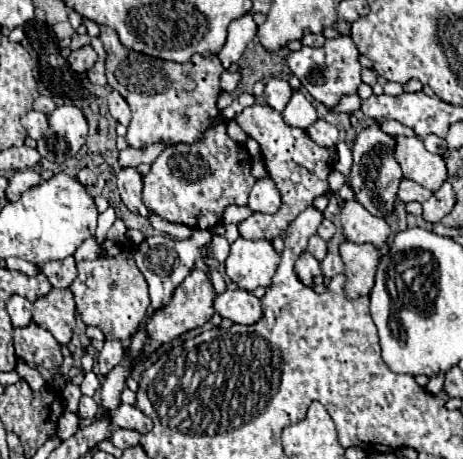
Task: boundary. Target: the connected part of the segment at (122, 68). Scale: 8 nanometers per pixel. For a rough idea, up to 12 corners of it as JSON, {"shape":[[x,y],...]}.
{"shape":[[123,47],[109,85],[133,113],[129,147],[193,145],[217,125],[217,55],[179,65]]}

